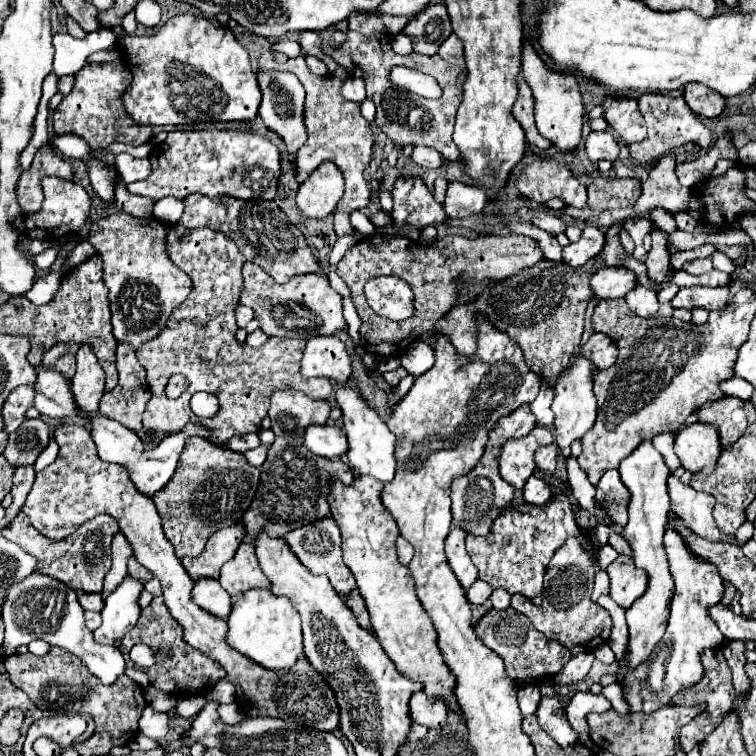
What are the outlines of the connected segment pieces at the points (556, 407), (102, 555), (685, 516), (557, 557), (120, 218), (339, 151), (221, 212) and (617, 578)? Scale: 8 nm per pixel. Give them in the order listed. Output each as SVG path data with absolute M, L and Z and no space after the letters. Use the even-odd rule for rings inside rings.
M575 353L571 371L567 375L563 375L559 379L559 383L553 387L555 389L555 399L553 399L551 409L555 413L555 431L557 431L555 441L557 441L557 447L561 449L563 457L569 457L571 443L575 439L581 439L581 435L585 435L585 431L589 431L595 423L597 401L595 401L595 395L593 395L593 371L595 371L595 365Z
M21 511L9 527L1 531L1 535L13 543L17 543L23 551L29 555L37 557L37 571L49 577L55 577L63 581L67 587L73 589L83 589L89 593L99 593L103 589L103 579L105 573L111 567L111 539L119 531L119 525L113 517L109 515L99 515L95 519L89 519L83 523L73 535L61 541L53 541L45 535L41 535L29 521L29 517Z
M669 477L669 497L671 497L671 511L677 515L685 527L689 527L695 535L711 541L711 543L733 543L737 545L735 535L723 535L715 519L711 515L715 499L709 493L699 493L689 485L683 485L677 477Z
M569 539L549 561L543 585L543 603L533 605L533 601L525 599L525 595L511 595L511 607L527 615L537 631L541 631L549 639L559 641L573 655L591 653L597 649L597 645L609 639L611 627L609 611L591 601L593 575L595 575L593 561L585 551L585 543Z
M119 211L119 213L93 221L89 237L87 237L87 241L103 257L103 283L109 289L113 335L117 341L129 343L133 349L139 349L143 343L155 339L165 327L173 309L179 307L191 293L189 275L183 273L177 265L173 265L167 255L167 233L169 233L169 225L161 223L159 219L133 217L129 213Z
M267 51L259 57L259 65L263 71L291 71L299 77L299 81L305 87L305 125L307 125L307 141L305 145L295 153L295 163L297 163L297 173L301 177L309 175L313 169L317 169L323 161L331 161L335 163L343 177L345 177L345 193L343 199L337 203L335 209L335 227L337 233L341 237L341 221L349 217L349 213L353 209L363 209L371 203L371 187L365 181L363 169L369 167L371 163L371 155L373 155L373 131L369 127L369 123L361 117L359 113L359 103L351 103L345 101L339 95L341 89L341 81L335 75L325 75L325 77L317 77L309 71L309 67L305 65L303 55L295 57L295 59L287 59L287 63L279 65L273 59L273 53Z
M193 195L185 197L183 203L185 211L179 219L181 227L211 227L213 231L221 231L231 241L235 241L237 249L247 261L257 263L277 283L287 283L293 275L319 271L319 263L303 233L287 219L287 215L277 207L275 201L241 201L229 195L217 195L213 199L207 199L203 195Z
M625 553L607 567L607 573L611 579L611 597L623 609L629 609L633 601L647 591L647 573L637 569L633 559Z

